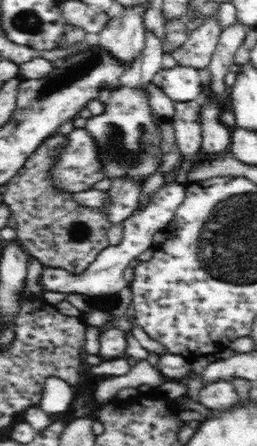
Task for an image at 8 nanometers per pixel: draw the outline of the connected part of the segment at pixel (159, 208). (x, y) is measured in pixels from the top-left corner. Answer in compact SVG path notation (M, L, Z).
M171 181L160 187L153 195L149 205L141 211L134 211L125 221L121 222L123 229L119 241L103 249L97 261L90 263L79 275L73 275L61 268L46 267L39 276L39 283L46 291L59 291L59 293L83 293L95 299L101 296L113 296L123 287L130 285L128 272L135 264L135 257L143 251L154 248L154 235L166 228L175 215L176 209L183 203L186 196L186 183Z

